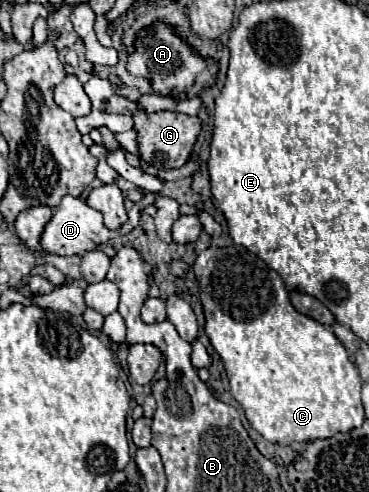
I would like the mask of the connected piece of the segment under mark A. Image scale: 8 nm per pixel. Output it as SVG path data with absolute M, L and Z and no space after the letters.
M155 24L153 28L145 28L135 42L135 52L129 56L127 70L135 76L149 78L153 88L161 94L177 94L177 98L193 98L203 88L215 84L217 64L213 60L199 58L187 44L181 42L173 34L173 28L165 24Z

